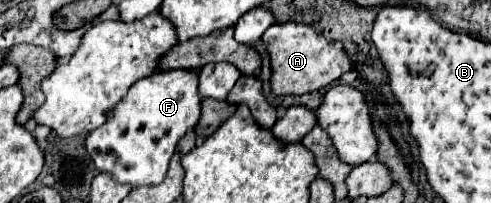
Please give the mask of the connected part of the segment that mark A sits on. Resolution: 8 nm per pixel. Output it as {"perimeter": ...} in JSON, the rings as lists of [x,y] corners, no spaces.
{"perimeter":[[[285,22],[273,24],[263,34],[263,44],[271,58],[271,92],[275,96],[299,96],[313,90],[321,90],[323,86],[339,80],[339,76],[351,70],[351,60],[343,50],[343,44],[335,40],[327,40],[319,36],[305,24]]]}

